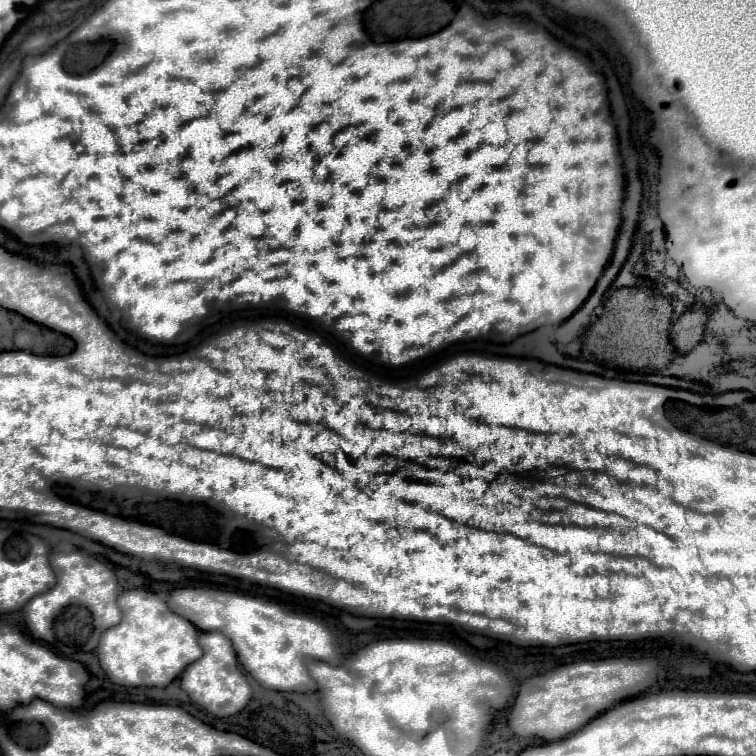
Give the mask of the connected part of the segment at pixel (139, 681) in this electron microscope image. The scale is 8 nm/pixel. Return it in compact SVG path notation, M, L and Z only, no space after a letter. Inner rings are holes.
M129 589L117 599L123 619L119 625L107 629L99 639L99 661L109 679L127 687L167 687L181 671L203 655L199 647L199 631L181 615L169 611L167 603L153 591Z

